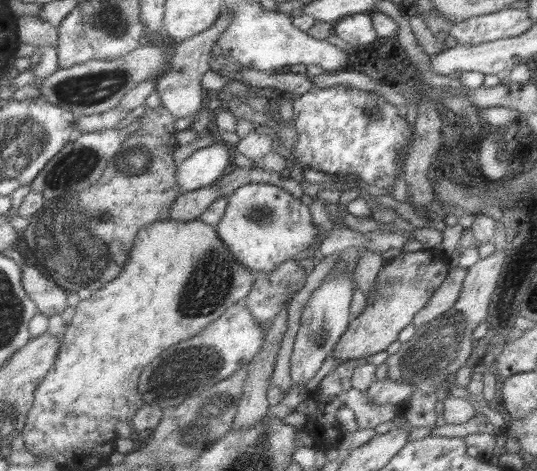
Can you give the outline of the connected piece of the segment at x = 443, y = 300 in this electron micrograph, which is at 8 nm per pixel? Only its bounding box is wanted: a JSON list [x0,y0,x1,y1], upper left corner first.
[412,267,467,328]

